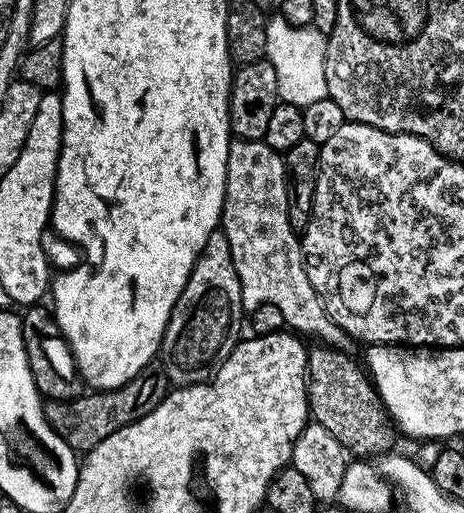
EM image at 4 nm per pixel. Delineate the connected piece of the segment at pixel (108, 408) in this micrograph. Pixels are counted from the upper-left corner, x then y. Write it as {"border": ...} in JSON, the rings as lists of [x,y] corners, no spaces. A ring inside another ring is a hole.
{"border":[[[151,363],[135,379],[131,379],[118,389],[102,389],[86,391],[70,401],[44,402],[45,418],[49,425],[78,454],[84,455],[94,449],[107,435],[115,435],[115,431],[123,431],[131,423],[143,419],[143,415],[151,415],[155,407],[169,394],[171,382],[165,376],[160,364]]]}

